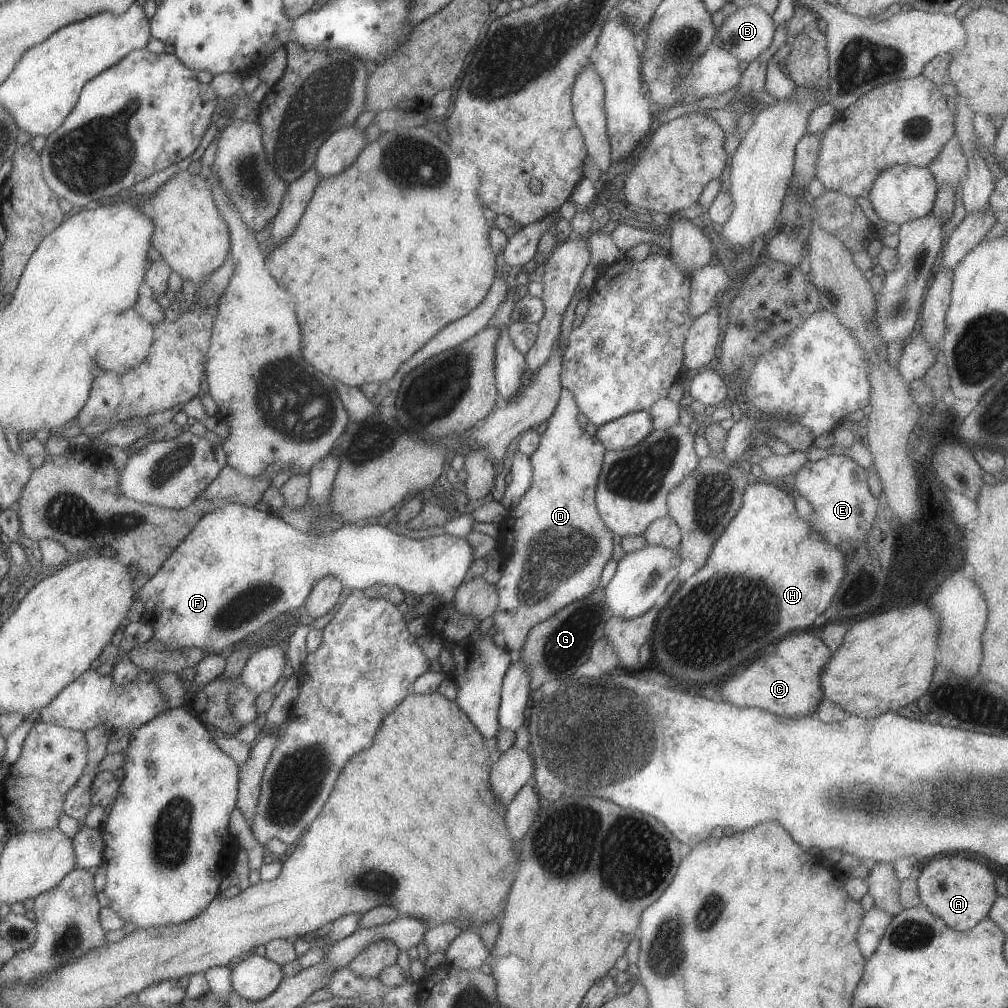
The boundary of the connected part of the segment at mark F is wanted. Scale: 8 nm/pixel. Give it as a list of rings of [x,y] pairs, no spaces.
[[[228,503],[217,508],[214,512],[208,513],[201,518],[196,526],[188,533],[185,539],[180,540],[180,544],[169,554],[169,557],[162,563],[162,566],[151,576],[148,582],[140,589],[140,600],[144,604],[145,612],[143,619],[152,624],[155,632],[152,639],[160,639],[173,647],[206,648],[209,654],[220,654],[228,645],[240,642],[249,634],[256,632],[267,622],[274,620],[283,612],[292,612],[292,610],[301,610],[304,607],[305,600],[312,590],[312,587],[328,575],[337,576],[344,587],[353,589],[367,589],[368,587],[388,585],[400,587],[404,592],[408,591],[413,595],[424,597],[427,594],[434,593],[438,596],[439,604],[452,604],[454,595],[460,583],[465,580],[470,566],[474,562],[474,549],[466,537],[458,538],[451,534],[441,534],[428,536],[425,539],[411,539],[400,536],[387,526],[381,526],[377,523],[371,523],[365,526],[356,524],[342,525],[339,529],[329,533],[310,533],[296,530],[291,524],[288,524],[279,513],[270,510],[261,511],[256,506],[247,507],[241,504]]]

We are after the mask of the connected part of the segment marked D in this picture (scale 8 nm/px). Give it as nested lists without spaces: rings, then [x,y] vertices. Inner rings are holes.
[[[562,389],[558,404],[552,413],[552,416],[547,420],[547,428],[541,434],[541,439],[539,445],[537,446],[536,452],[531,454],[530,460],[533,468],[533,479],[530,483],[530,486],[523,492],[522,498],[519,500],[516,508],[514,508],[514,512],[510,512],[512,514],[512,524],[514,524],[514,528],[510,533],[508,528],[502,528],[502,534],[500,534],[500,540],[504,542],[504,548],[506,548],[506,538],[510,537],[510,544],[506,548],[506,566],[504,566],[504,571],[502,573],[501,578],[496,583],[497,591],[500,596],[500,604],[494,614],[494,625],[496,626],[497,632],[501,632],[505,638],[505,646],[506,648],[511,650],[522,650],[525,638],[527,634],[530,632],[531,628],[534,628],[539,622],[550,618],[553,614],[556,614],[557,610],[568,606],[568,603],[574,602],[576,599],[584,598],[584,595],[590,594],[592,590],[598,588],[598,584],[600,584],[600,575],[602,574],[602,570],[604,570],[604,566],[610,558],[612,558],[612,550],[614,546],[614,534],[613,532],[604,524],[602,518],[600,518],[596,501],[595,494],[597,489],[597,484],[599,481],[600,471],[603,467],[603,458],[607,448],[600,442],[600,439],[592,434],[589,434],[584,427],[580,426],[578,423],[578,414],[580,414],[580,409],[574,395],[568,389]]]

